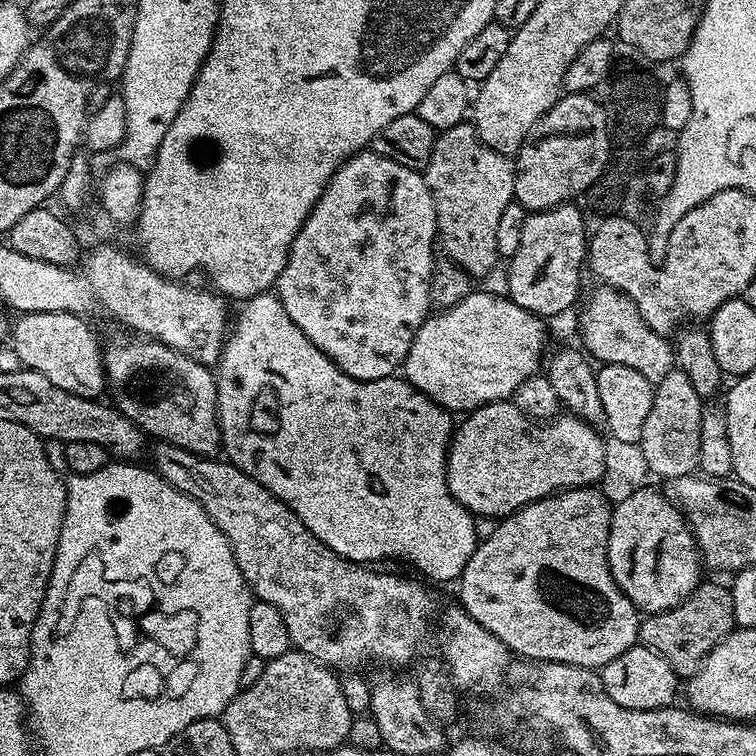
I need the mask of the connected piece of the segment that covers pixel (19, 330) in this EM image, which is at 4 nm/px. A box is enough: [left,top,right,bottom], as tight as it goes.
[10,312,106,400]

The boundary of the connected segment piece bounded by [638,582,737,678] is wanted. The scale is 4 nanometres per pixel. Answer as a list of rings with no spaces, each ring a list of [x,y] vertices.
[[[701,582],[681,604],[665,612],[645,615],[640,622],[639,647],[654,650],[658,658],[670,662],[670,670],[678,678],[694,675],[710,650],[718,646],[729,632],[737,627],[734,618],[734,598],[731,587]]]

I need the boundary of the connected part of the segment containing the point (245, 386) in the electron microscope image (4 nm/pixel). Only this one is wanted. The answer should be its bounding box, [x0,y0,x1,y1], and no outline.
[215,291,478,581]

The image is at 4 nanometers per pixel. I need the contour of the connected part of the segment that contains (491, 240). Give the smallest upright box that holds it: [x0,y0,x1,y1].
[422,122,515,278]

